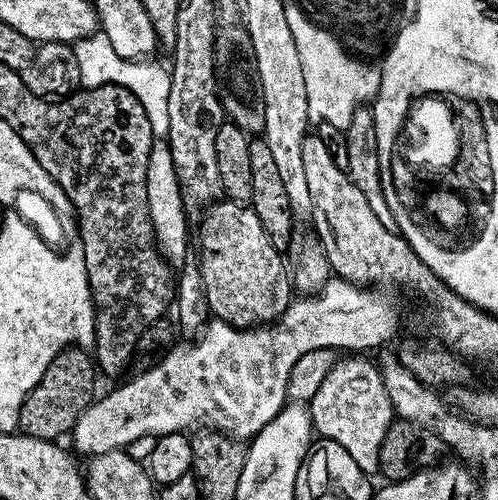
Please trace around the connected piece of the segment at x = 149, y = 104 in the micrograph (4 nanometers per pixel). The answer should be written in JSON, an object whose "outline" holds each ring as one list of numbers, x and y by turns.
{"outline":[[101,31,94,34,92,37,86,37,83,41,73,42,74,54,76,55,76,63,79,64,81,86,83,88,94,88,100,85,119,85,128,91,132,91,132,95,136,95,136,99,140,99,140,103,144,107,144,115,148,115,148,123,152,123,152,131,155,138,165,138,168,131,168,91,170,90,170,75,164,68,161,69,158,65,153,65,150,59,130,60,121,58,116,55,112,44]]}

